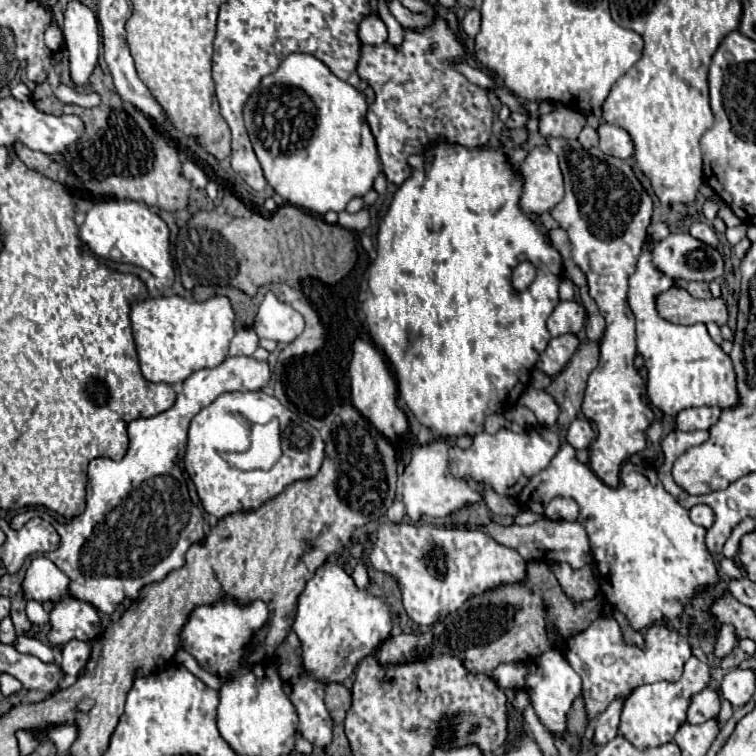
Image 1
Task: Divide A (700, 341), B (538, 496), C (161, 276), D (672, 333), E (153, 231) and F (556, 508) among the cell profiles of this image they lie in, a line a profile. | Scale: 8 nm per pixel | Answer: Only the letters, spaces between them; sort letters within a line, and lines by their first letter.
A D
B
C E
F

